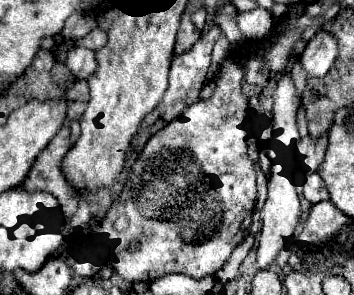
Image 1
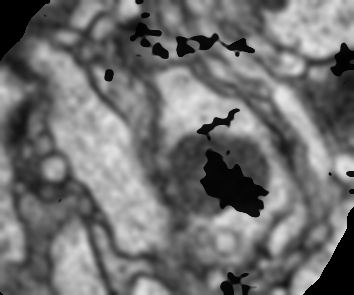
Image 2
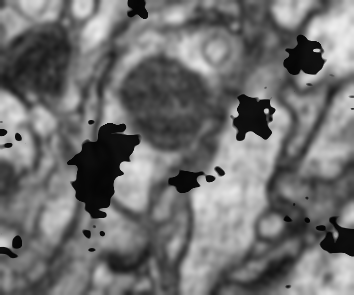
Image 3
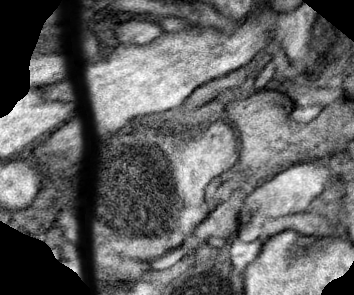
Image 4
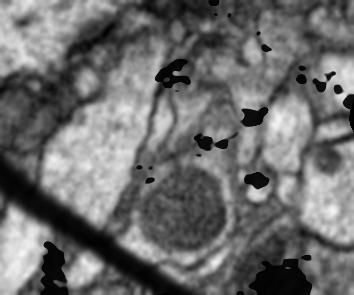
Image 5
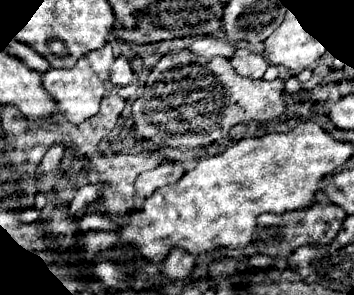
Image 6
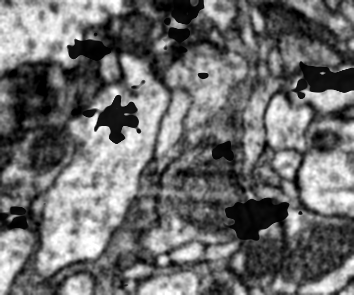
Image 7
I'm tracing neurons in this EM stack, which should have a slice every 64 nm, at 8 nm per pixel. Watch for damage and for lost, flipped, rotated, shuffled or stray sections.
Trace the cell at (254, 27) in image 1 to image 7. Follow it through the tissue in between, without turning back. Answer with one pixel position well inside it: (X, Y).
(275, 64)

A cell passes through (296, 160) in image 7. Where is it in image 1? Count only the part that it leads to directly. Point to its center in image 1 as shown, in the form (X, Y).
(315, 190)

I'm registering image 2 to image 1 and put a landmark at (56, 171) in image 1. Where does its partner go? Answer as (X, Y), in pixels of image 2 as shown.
(121, 257)

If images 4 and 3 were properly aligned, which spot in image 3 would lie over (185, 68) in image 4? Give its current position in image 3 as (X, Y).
(215, 223)

